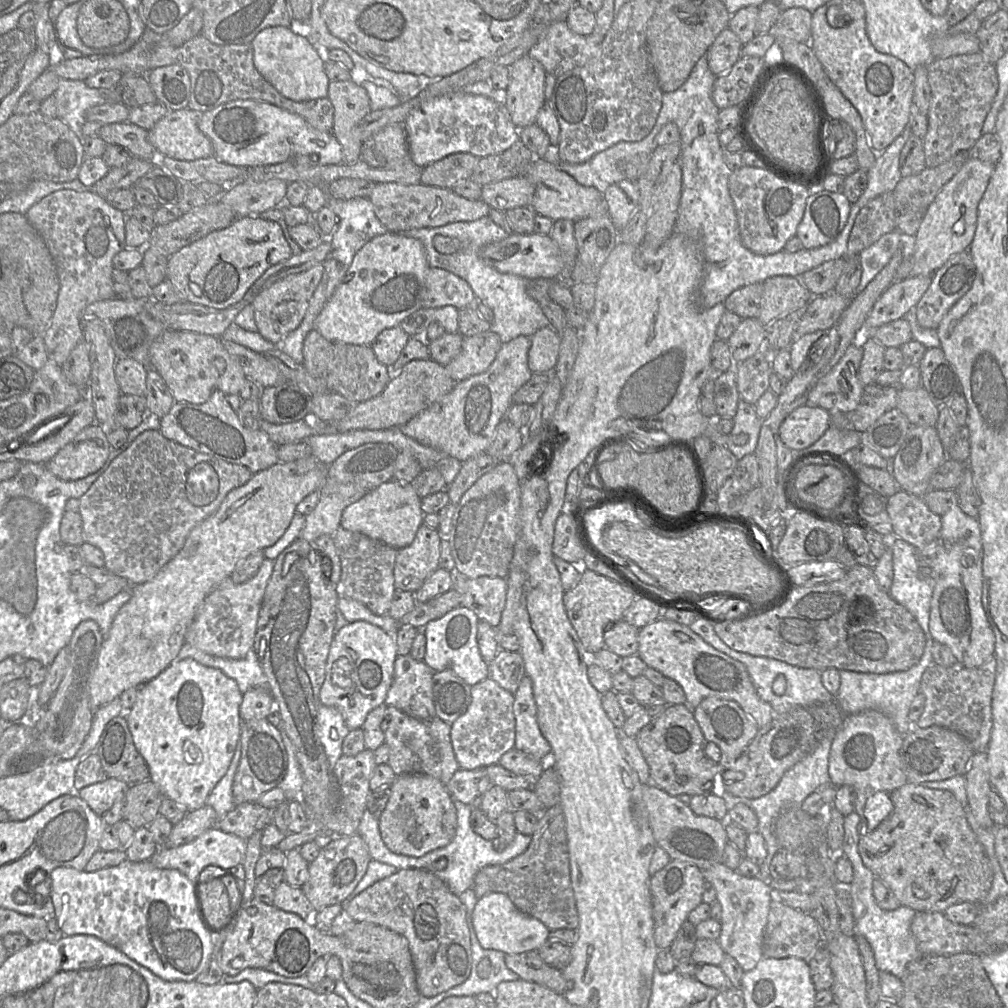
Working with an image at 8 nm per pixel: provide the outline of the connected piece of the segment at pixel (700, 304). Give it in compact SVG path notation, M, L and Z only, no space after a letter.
M705 54L697 61L688 79L680 88L673 92L663 93L662 105L656 122L649 134L640 141L618 142L581 164L560 161L555 148L552 147L544 156L546 160L572 176L579 184L594 187L603 194L610 185L626 179L618 169L619 160L640 153L651 154L656 147L656 135L667 123L675 123L680 134L681 152L678 161L682 171L682 186L674 233L683 234L697 244L703 255L704 275L700 286L695 291L695 307L698 310L706 310L718 303L723 303L733 291L743 286L763 283L773 276L799 277L824 262L841 257L846 258L849 235L861 208L877 196L892 192L902 178L899 169L900 153L912 134L908 122L902 133L883 152L877 152L873 166L867 171L867 185L863 193L855 203L851 204L843 230L831 243L813 249L802 247L795 253L782 250L775 254L757 255L741 243L735 208L728 191L728 177L731 171L724 163L724 148L718 140L719 109L712 99L715 78L716 76L708 67Z

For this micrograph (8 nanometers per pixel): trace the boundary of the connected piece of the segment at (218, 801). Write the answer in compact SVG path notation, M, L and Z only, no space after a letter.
M239 739L227 772L212 789L208 795L208 798L206 799L206 805L215 810L218 821L236 806L232 795L232 784L234 775L239 765L241 749L242 747Z

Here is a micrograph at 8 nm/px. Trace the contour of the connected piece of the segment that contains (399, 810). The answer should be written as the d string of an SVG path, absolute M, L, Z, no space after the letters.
M403 774L395 778L390 790L386 806L378 817L381 838L390 851L420 857L452 841L457 813L454 799L444 783L425 774Z

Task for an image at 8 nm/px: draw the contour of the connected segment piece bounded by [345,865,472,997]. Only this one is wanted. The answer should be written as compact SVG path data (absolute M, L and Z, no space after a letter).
M436 865L431 870L397 869L395 873L367 887L345 906L345 911L355 922L380 925L406 938L415 969L417 989L422 997L434 997L462 984L469 977L472 967L466 907L459 897L432 872L436 870Z

